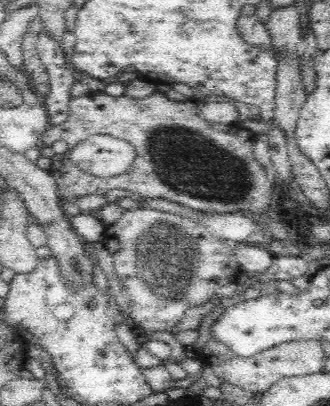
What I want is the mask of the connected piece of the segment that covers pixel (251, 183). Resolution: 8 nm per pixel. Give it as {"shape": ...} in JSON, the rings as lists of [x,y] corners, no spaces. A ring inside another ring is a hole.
{"shape":[[[158,87],[149,97],[134,99],[125,94],[115,97],[93,92],[73,97],[69,114],[61,126],[49,126],[41,139],[44,146],[65,141],[67,151],[51,158],[49,173],[56,180],[59,199],[74,201],[84,195],[104,195],[111,189],[123,189],[142,199],[176,201],[202,212],[255,213],[263,219],[261,233],[265,242],[287,237],[284,223],[268,215],[275,183],[272,173],[256,158],[256,134],[242,126],[242,139],[230,127],[208,123],[194,100],[170,100]],[[92,135],[110,135],[130,143],[137,153],[130,170],[116,177],[100,178],[80,171],[69,153]]]}

